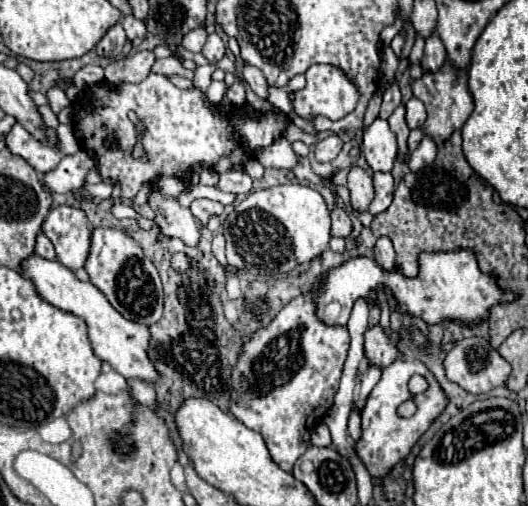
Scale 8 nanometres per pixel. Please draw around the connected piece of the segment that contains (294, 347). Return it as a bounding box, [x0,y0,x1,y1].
[229,295,347,471]

